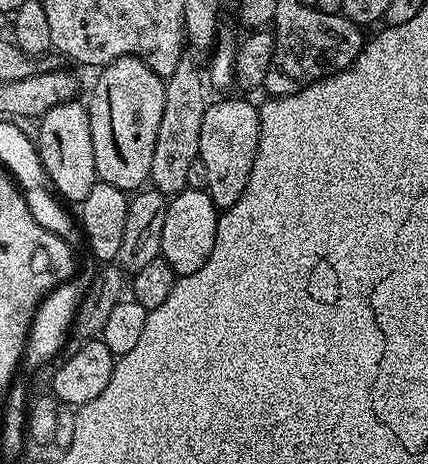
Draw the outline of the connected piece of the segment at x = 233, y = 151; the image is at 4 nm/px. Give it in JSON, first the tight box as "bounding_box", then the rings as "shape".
{"bounding_box":[198,97,260,209],"shape":[[[230,97],[227,101],[211,100],[200,122],[200,151],[198,160],[204,163],[204,172],[208,175],[206,189],[217,209],[232,207],[244,187],[248,187],[248,175],[252,175],[252,163],[256,163],[256,151],[260,143],[259,106],[250,101],[241,101]]]}

